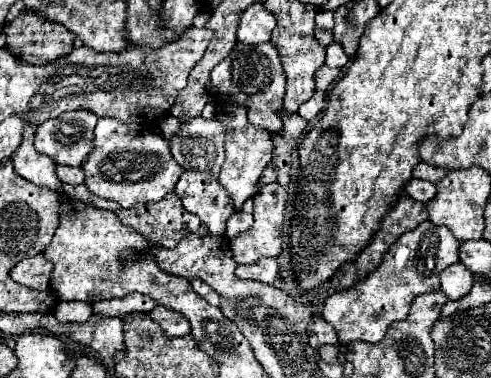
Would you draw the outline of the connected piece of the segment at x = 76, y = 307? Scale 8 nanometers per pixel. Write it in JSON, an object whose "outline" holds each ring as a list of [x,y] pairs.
{"outline":[[[59,302],[55,318],[59,322],[87,322],[93,316],[93,308],[87,302]]]}

